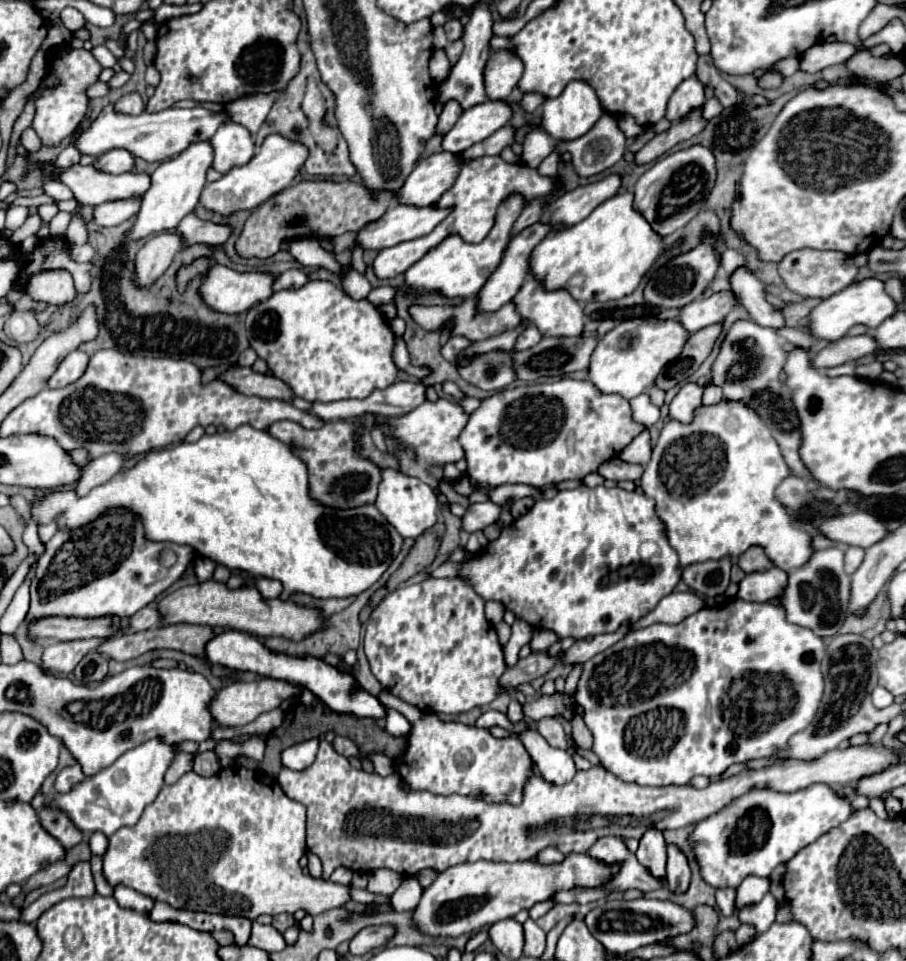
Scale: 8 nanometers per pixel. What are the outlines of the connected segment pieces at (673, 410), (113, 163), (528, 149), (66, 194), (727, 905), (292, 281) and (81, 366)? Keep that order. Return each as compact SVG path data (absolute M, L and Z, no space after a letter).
M686 384L670 402L670 418L682 424L692 422L694 410L702 404L702 388L698 384Z
M110 150L94 160L94 166L108 174L124 174L134 168L134 158L126 150Z
M530 124L530 130L522 144L524 152L520 160L530 168L538 168L538 164L552 152L552 146L554 146L554 140L546 132L542 132L540 126Z
M48 180L42 188L44 188L44 192L46 192L50 198L54 198L56 202L60 202L60 200L70 200L70 198L72 198L72 190L70 190L66 184L58 182L58 180Z
M720 888L716 890L716 904L722 916L732 916L736 906L734 906L734 888Z
M286 270L282 274L278 274L274 278L274 286L272 290L278 292L278 290L284 290L284 288L302 288L304 284L308 284L308 276L304 274L304 270Z
M82 350L70 352L62 360L58 370L52 374L52 378L48 380L48 386L50 388L62 388L62 386L68 386L70 382L76 382L84 374L84 370L88 366L88 360L90 360L90 356Z

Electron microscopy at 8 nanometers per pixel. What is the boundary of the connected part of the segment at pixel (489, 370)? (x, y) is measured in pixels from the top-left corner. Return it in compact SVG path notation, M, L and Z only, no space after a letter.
M488 352L474 356L470 360L470 366L458 368L458 372L466 382L482 390L502 390L516 380L508 352Z

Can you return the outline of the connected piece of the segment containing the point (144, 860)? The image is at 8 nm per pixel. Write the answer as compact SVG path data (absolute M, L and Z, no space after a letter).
M230 766L210 778L188 772L176 784L164 786L134 826L122 826L122 830L112 834L110 848L104 854L104 876L112 886L124 884L152 900L170 902L174 908L244 916L250 920L256 920L260 914L276 916L282 912L294 914L298 910L316 916L346 906L350 888L304 876L298 864L302 852L306 852L306 808L290 800L274 778L248 768Z

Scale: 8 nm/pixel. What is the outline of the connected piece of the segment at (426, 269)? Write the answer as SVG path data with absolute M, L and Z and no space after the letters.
M514 194L506 202L502 202L502 206L498 210L498 216L496 216L494 228L490 230L490 234L480 244L468 244L460 236L450 236L440 246L436 246L426 256L422 256L416 264L412 264L404 272L404 286L406 286L408 294L420 296L420 294L438 292L438 294L442 294L446 298L470 298L470 296L476 296L478 290L488 280L488 276L500 264L502 254L504 254L504 250L506 250L506 246L510 242L512 224L520 216L522 208L524 208L522 196Z

